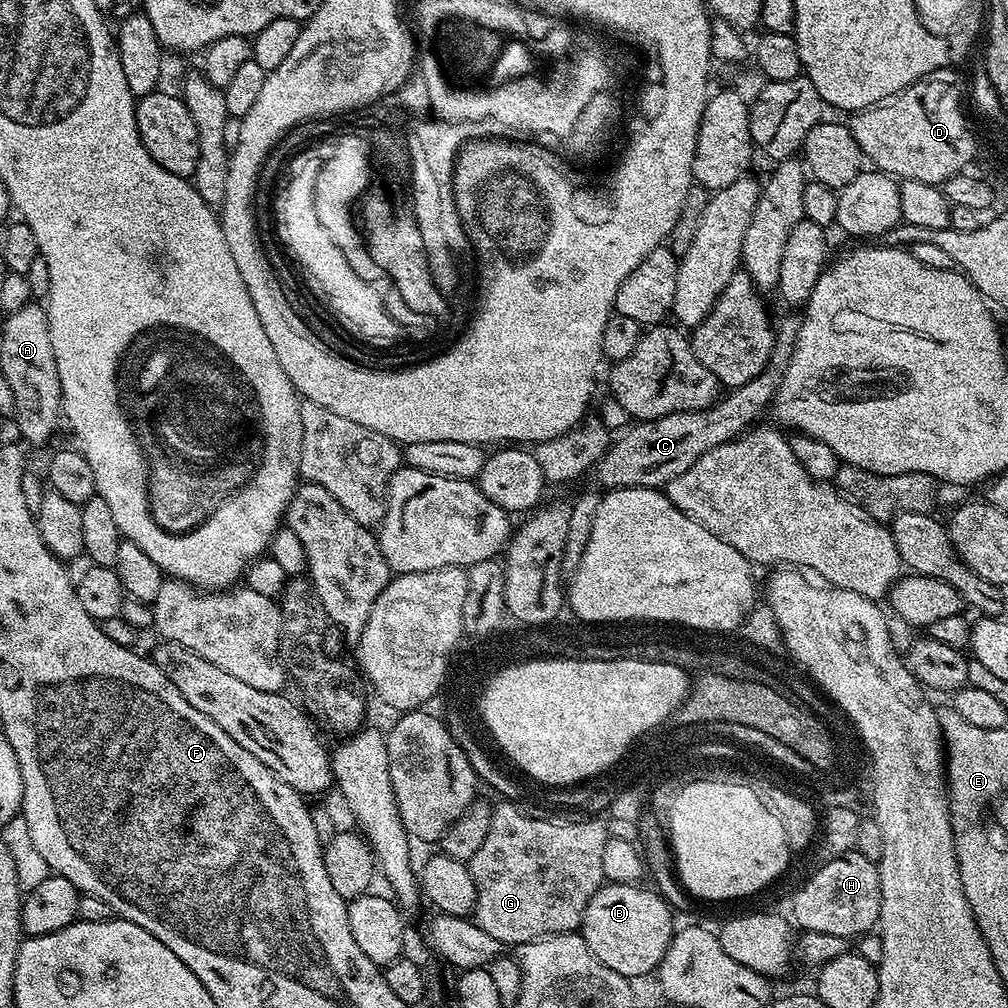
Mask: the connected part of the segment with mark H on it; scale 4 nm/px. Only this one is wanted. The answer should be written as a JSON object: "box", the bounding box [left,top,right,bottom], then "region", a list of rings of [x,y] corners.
{"box":[795,854,881,938],"region":[[[862,854],[848,856],[829,864],[803,893],[800,892],[796,901],[795,927],[806,932],[859,938],[879,925],[881,906],[880,876],[876,864],[870,858],[862,858]]]}

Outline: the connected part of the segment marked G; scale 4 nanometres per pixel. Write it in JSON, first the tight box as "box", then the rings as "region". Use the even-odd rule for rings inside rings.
{"box":[467,802,608,946],"region":[[[500,802],[504,804],[496,804],[492,809],[492,821],[490,822],[490,830],[486,834],[486,842],[482,842],[478,854],[474,854],[472,860],[467,861],[470,874],[474,878],[474,886],[476,887],[476,907],[474,909],[474,923],[482,926],[482,930],[486,930],[486,934],[498,938],[498,942],[502,946],[519,946],[529,944],[535,940],[540,940],[543,936],[563,937],[564,932],[572,934],[577,931],[584,923],[584,911],[590,902],[590,898],[594,898],[596,891],[605,883],[604,871],[602,870],[602,850],[606,850],[606,842],[608,841],[608,826],[602,819],[600,820],[584,820],[588,818],[570,818],[574,820],[543,820],[540,816],[527,816],[524,812],[519,812],[515,808],[515,803]]]}

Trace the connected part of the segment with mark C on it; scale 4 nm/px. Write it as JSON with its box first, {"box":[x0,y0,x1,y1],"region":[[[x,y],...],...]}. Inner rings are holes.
{"box":[594,311,804,490],"region":[[[799,311],[789,312],[792,313],[782,317],[775,325],[770,358],[758,378],[750,378],[750,382],[731,389],[728,397],[725,395],[717,399],[712,407],[703,408],[701,412],[666,414],[662,418],[633,423],[633,428],[621,440],[613,439],[606,454],[596,461],[594,473],[601,484],[599,487],[604,490],[663,489],[671,480],[678,478],[678,474],[686,474],[686,470],[690,470],[690,466],[694,466],[694,462],[698,462],[706,450],[714,450],[745,435],[759,421],[756,419],[760,414],[773,403],[778,386],[782,386],[782,378],[786,378],[786,366],[790,366],[790,358],[794,358],[804,318]]]}

